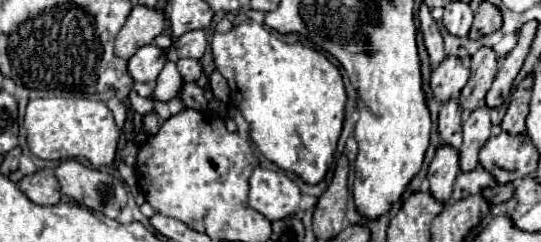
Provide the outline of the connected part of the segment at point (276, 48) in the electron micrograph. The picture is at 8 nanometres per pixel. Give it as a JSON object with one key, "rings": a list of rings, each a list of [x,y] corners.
{"rings":[[[252,19],[240,23],[238,27],[232,27],[228,33],[214,33],[212,55],[216,71],[228,81],[230,97],[248,121],[250,137],[258,145],[262,155],[280,169],[302,177],[306,183],[322,181],[330,165],[334,163],[334,153],[346,115],[348,95],[340,69],[332,65],[322,53],[302,45],[300,41],[280,41],[272,31],[254,23]]]}

